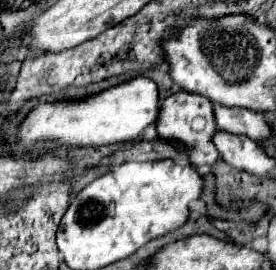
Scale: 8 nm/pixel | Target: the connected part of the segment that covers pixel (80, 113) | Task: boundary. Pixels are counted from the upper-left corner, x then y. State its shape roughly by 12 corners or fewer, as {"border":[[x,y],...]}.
{"border":[[144,76],[80,102],[38,104],[18,128],[40,140],[102,146],[156,124]]}

